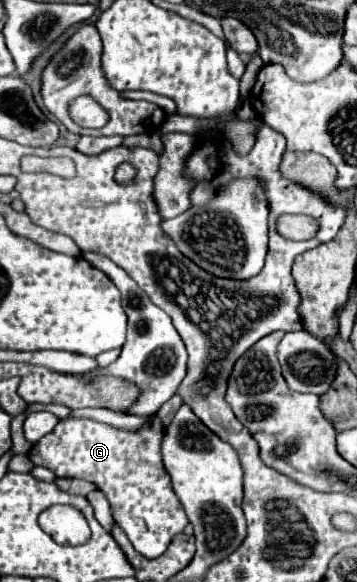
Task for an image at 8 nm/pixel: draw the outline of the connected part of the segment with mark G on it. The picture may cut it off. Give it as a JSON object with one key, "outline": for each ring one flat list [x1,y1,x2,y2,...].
{"outline":[[63,418,59,420,53,432,49,432,29,450,27,456,33,458,37,466,49,468,57,478,81,478,93,482,97,490,101,490,109,500,113,520,117,526,123,528,133,548,145,558,159,558,159,554,167,550,171,538,183,532,187,524,183,506,177,500,171,488,171,480,161,464,161,452,159,452,161,436,163,436,163,426,145,424,137,430,123,430,87,418]]}

